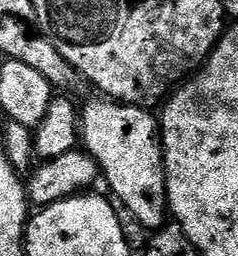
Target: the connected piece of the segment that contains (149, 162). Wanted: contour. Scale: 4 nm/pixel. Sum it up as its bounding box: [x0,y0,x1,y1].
[80,99,168,231]

